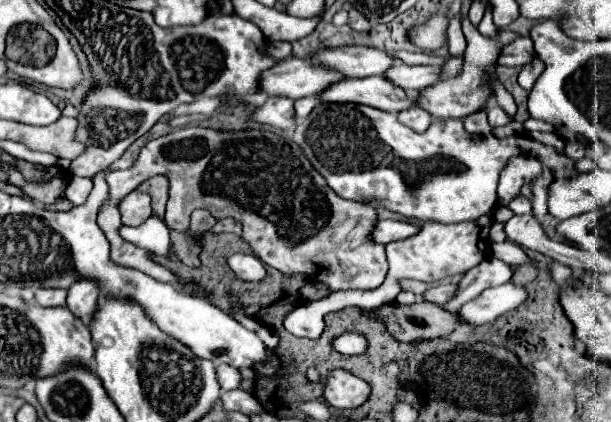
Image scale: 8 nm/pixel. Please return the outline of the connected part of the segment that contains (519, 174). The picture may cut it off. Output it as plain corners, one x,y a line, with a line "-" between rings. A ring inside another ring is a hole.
516,158
516,162
510,162
510,166
500,176
498,186
498,198
500,204
508,204
516,198
524,184
530,184
530,188
536,184
536,180
542,176
542,164
534,158

